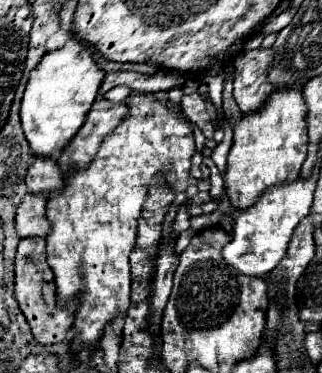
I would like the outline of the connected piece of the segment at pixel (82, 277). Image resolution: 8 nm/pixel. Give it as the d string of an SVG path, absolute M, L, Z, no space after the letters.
M133 94L127 106L129 106L127 118L123 120L121 126L113 130L113 134L109 134L103 140L89 168L69 176L63 192L51 194L47 200L47 218L53 224L53 230L47 236L47 262L55 274L57 306L65 306L67 300L81 300L73 320L73 330L77 334L71 342L71 350L75 354L79 354L81 350L93 352L103 338L105 326L111 324L115 318L127 314L129 292L131 292L129 254L135 246L137 220L141 218L151 180L161 172L171 190L197 184L197 180L189 172L191 156L195 154L193 128L183 120L181 108L177 104L163 106L151 94Z

